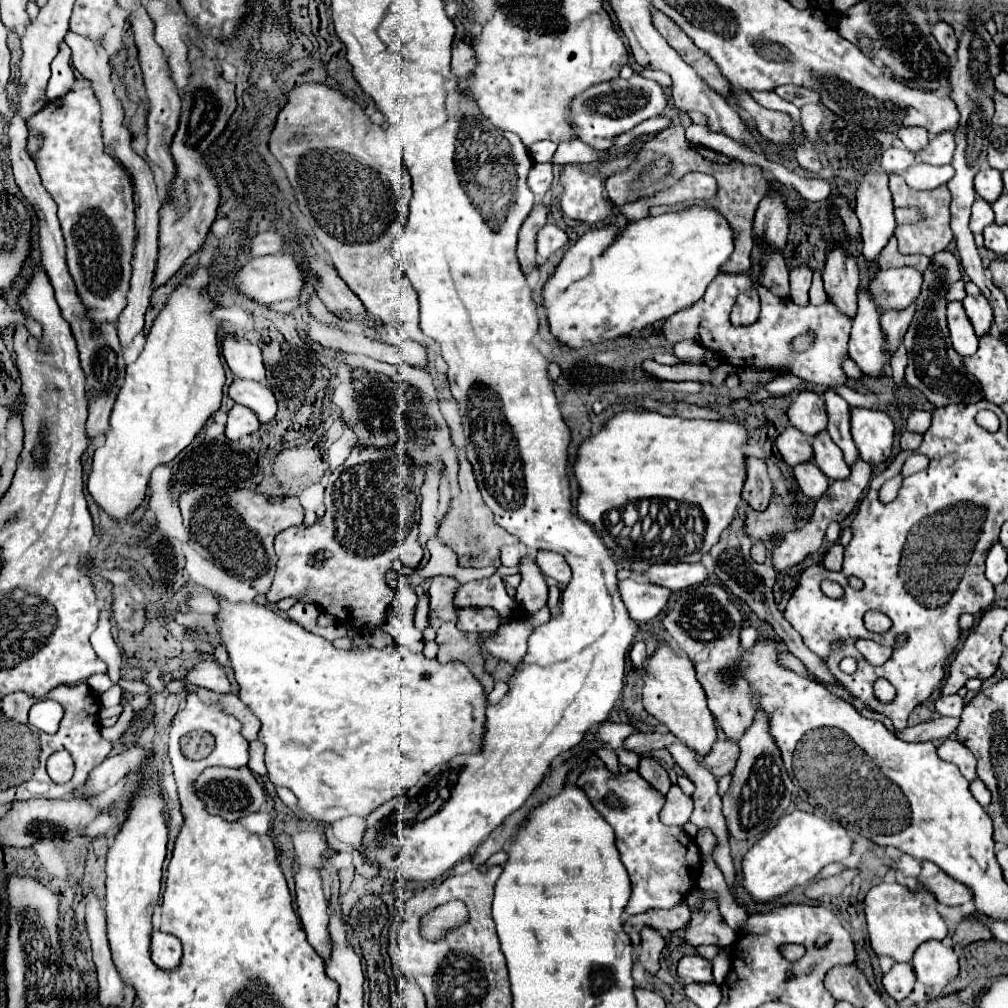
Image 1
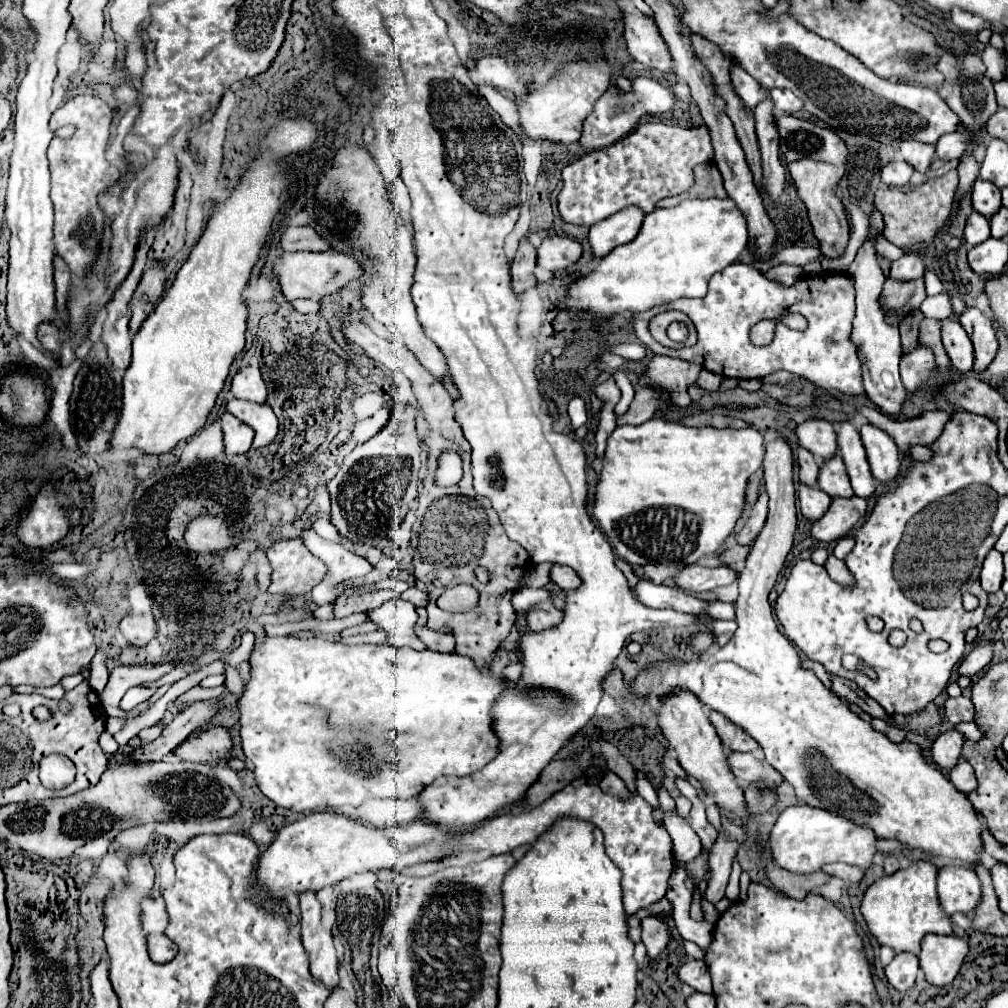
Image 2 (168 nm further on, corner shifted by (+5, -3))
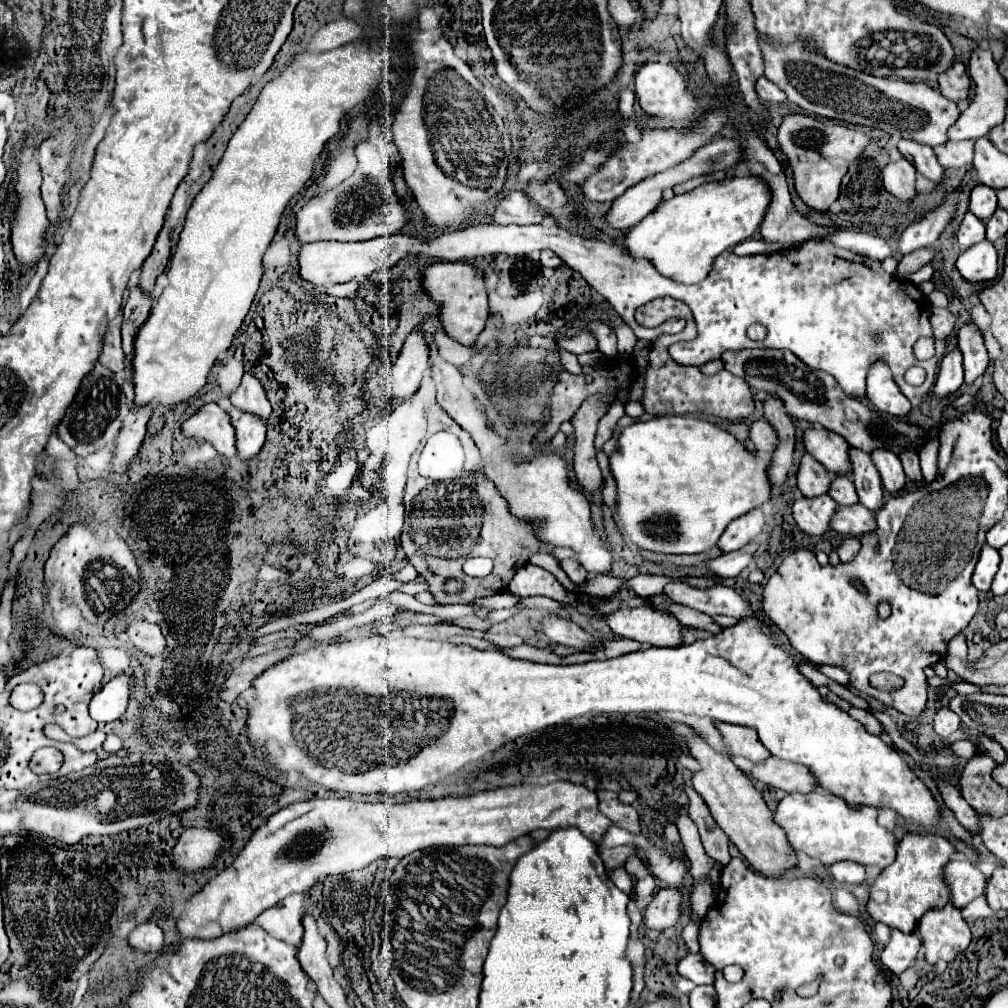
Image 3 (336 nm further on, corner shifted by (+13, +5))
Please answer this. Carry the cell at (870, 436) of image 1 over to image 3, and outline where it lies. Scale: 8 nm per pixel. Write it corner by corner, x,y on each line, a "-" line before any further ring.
874,449
870,453
870,457
872,457
872,461
880,473
880,479
884,483
886,491
896,493
906,485
906,475
904,475
904,469
902,469
898,455
894,455
886,449

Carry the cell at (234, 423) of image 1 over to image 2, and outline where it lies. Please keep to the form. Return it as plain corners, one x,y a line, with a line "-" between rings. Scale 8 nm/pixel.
224,413
220,417
220,423
222,423
222,433
224,433
226,453
232,453
232,455
246,453
250,449
250,445
252,445
254,431
250,427
246,427
246,423
242,423
240,419
236,419
230,413

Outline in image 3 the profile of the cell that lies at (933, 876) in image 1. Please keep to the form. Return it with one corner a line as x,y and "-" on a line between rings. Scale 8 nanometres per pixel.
948,861
944,865
944,879
950,887
950,903
958,909
982,895
986,887
986,877
970,861

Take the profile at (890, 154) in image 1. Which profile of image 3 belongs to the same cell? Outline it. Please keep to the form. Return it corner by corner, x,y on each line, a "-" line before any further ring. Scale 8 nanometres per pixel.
900,159
900,161
888,163
882,169
882,183
888,193
892,193
894,197
898,197
902,201
908,201
916,195
914,175
916,175
914,165
908,163
906,159

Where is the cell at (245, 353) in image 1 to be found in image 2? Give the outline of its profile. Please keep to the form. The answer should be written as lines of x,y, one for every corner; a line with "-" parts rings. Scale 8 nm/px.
248,365
242,371
238,371
232,381
230,391
236,399
246,399
252,403
266,403
266,385
262,381
258,367

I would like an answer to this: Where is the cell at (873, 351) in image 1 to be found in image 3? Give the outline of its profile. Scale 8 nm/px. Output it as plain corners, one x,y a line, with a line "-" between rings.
878,359
872,363
868,377
866,377
866,397
872,401
872,405
890,417
904,417
910,411
910,401
906,395
902,395
900,387
892,379
892,371
888,365

